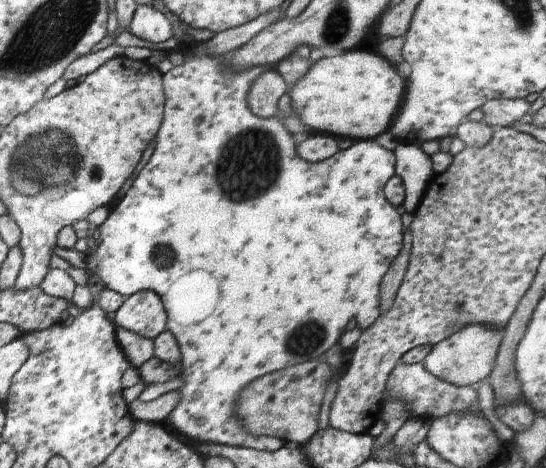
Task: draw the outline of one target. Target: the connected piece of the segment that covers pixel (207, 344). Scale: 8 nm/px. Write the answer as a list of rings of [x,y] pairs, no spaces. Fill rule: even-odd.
[[[186,56],[183,64],[166,65],[167,73],[162,74],[165,95],[164,120],[157,134],[157,144],[150,160],[133,181],[132,186],[120,202],[108,214],[99,227],[101,244],[95,252],[87,256],[86,270],[89,275],[97,274],[99,280],[109,290],[123,296],[137,291],[155,292],[163,301],[167,313],[166,329],[173,334],[181,351],[183,366],[183,388],[179,388],[179,404],[167,416],[166,421],[193,442],[213,442],[231,447],[245,447],[258,451],[273,452],[285,446],[282,440],[268,436],[251,436],[239,416],[237,416],[237,398],[241,390],[253,380],[271,374],[288,366],[317,359],[325,354],[341,335],[347,324],[355,318],[361,331],[369,328],[380,315],[380,285],[385,272],[397,258],[403,248],[403,224],[397,207],[385,198],[385,183],[395,175],[396,156],[393,151],[381,147],[376,139],[358,140],[349,148],[340,149],[337,154],[323,162],[311,163],[299,158],[293,135],[287,130],[284,120],[278,116],[259,118],[247,106],[247,94],[253,80],[257,80],[267,66],[255,66],[243,72],[233,72],[225,66],[224,56]]]

